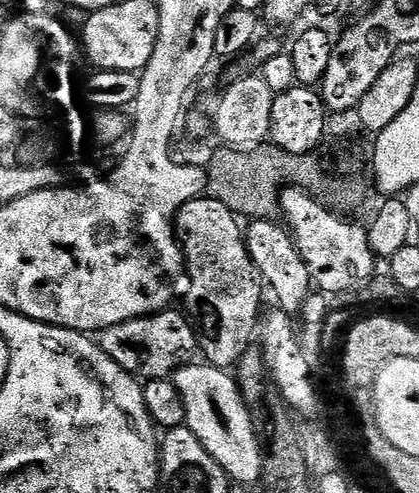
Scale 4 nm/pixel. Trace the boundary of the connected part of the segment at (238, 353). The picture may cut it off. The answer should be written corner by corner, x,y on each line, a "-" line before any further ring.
202,195
193,197
177,211
175,229
187,250
187,261
189,257
189,277
193,280
190,295
197,301
206,301
217,312
217,338
205,349
208,364
236,366
254,344
263,312
261,273
245,245
242,222
226,205
214,197

